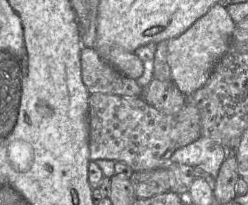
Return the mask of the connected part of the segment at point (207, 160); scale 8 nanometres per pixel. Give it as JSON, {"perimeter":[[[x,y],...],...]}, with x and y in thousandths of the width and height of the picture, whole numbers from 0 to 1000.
{"perimeter":[[[806,663],[770,702],[706,732],[677,795],[806,815],[867,878],[915,751],[923,741],[895,707],[851,673]]]}

